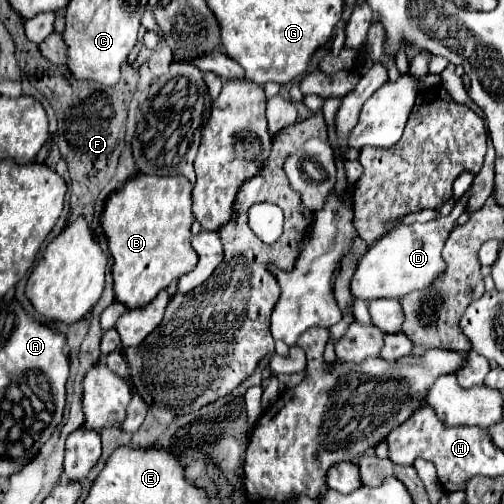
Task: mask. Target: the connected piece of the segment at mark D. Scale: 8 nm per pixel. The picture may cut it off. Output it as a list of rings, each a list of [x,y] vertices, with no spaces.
[[[461,199],[461,203],[457,203],[453,211],[445,217],[437,215],[433,221],[427,223],[397,225],[391,231],[387,231],[381,239],[377,239],[355,267],[355,273],[349,283],[351,295],[363,301],[371,301],[379,297],[399,299],[411,291],[421,291],[423,287],[427,287],[427,283],[433,283],[445,271],[441,249],[449,233],[455,229],[457,219],[463,213],[463,205],[465,199]]]

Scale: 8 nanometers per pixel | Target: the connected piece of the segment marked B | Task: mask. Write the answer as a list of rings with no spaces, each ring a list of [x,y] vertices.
[[[135,175],[121,189],[111,193],[101,215],[109,251],[113,255],[115,297],[129,309],[145,307],[161,289],[197,265],[197,253],[191,247],[193,199],[191,183],[183,175]]]

